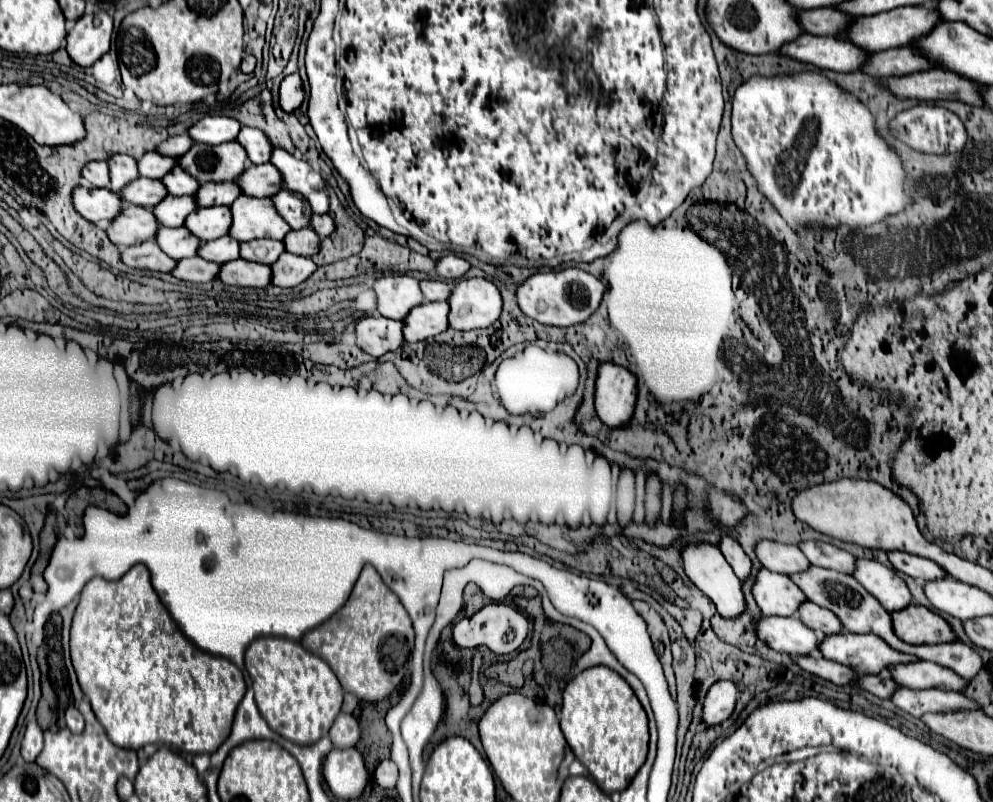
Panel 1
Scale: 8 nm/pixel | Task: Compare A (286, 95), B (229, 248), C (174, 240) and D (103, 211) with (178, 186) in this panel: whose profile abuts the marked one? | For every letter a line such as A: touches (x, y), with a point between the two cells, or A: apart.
A: apart
B: apart
C: apart
D: apart

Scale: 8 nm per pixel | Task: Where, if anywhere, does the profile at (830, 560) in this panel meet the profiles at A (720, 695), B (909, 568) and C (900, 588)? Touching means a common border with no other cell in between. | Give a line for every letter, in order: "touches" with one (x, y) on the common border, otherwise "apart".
A: apart
B: apart
C: touches (855, 566)

